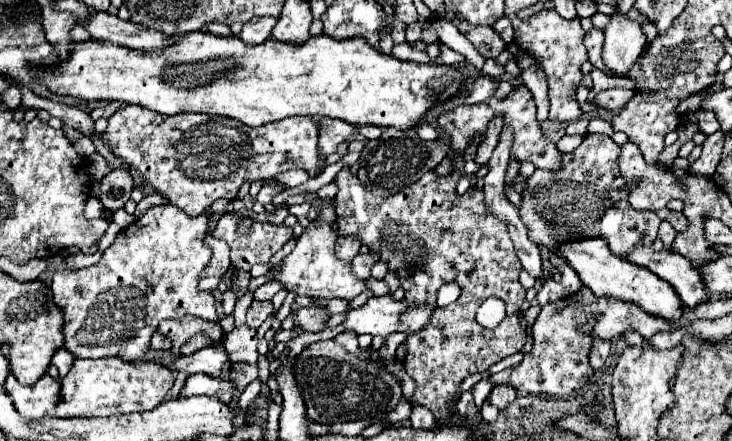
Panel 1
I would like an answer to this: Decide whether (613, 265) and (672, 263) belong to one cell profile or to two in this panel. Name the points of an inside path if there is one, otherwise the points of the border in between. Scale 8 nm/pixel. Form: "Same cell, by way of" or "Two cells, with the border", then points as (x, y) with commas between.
Two cells, with the border (626, 257), (629, 262), (648, 268), (648, 271), (653, 272), (653, 274), (671, 284), (679, 295), (682, 304)

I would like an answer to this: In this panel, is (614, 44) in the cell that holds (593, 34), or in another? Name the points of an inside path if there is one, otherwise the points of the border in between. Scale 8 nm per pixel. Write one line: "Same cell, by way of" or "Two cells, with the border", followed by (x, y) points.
Two cells, with the border (603, 29), (603, 34), (605, 34), (605, 43), (603, 44), (602, 56), (604, 67), (608, 69), (610, 75)

